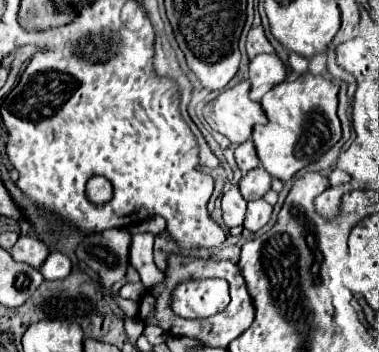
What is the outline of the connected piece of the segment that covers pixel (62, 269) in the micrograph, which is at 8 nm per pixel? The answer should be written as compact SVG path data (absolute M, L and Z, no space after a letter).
M58 251L50 253L44 265L40 267L40 273L44 275L44 279L64 279L70 275L70 271L72 271L72 261Z

